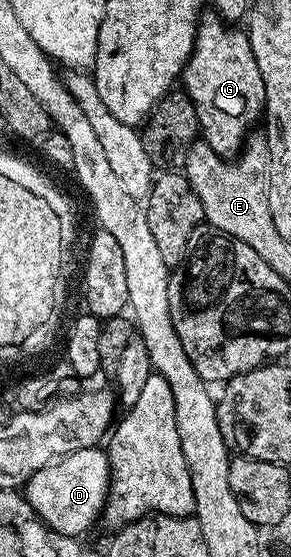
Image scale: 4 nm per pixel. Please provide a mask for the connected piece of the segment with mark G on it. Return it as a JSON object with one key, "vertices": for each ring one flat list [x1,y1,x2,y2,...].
{"vertices":[[219,16,206,17,196,26,196,43,192,47,192,56,184,65,182,89,196,109,203,144,226,159,230,153,235,154,241,148,249,134,248,127,261,118,266,87,262,83,262,71,258,71,258,59,254,59,247,32,243,28,229,27]]}

